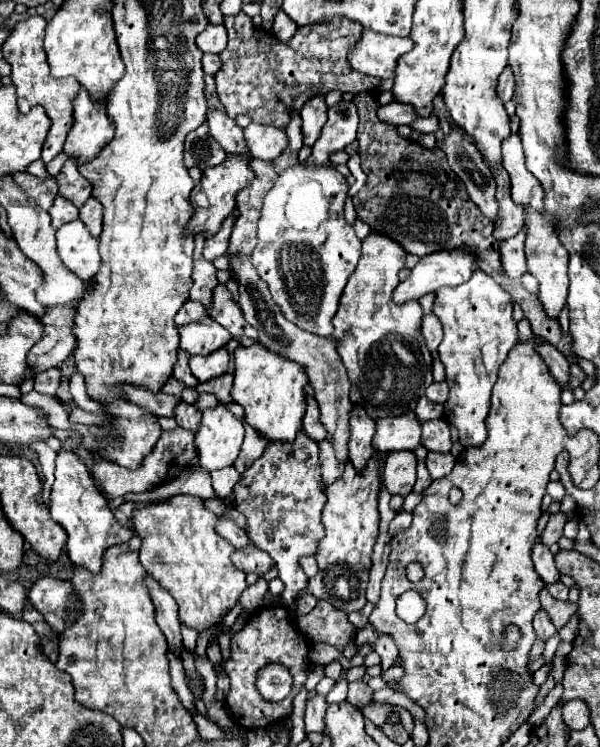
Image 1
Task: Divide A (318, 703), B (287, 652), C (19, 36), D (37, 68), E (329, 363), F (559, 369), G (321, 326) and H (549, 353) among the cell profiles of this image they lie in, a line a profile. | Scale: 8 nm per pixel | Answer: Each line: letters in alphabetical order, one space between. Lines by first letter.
A
B
C D
E
F H
G

